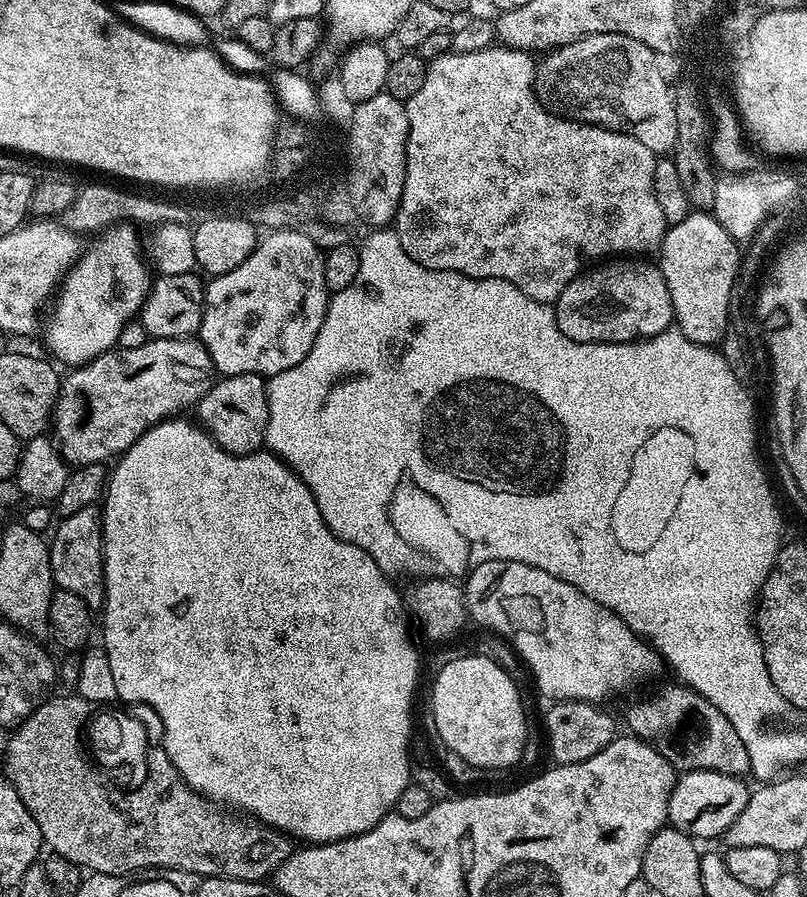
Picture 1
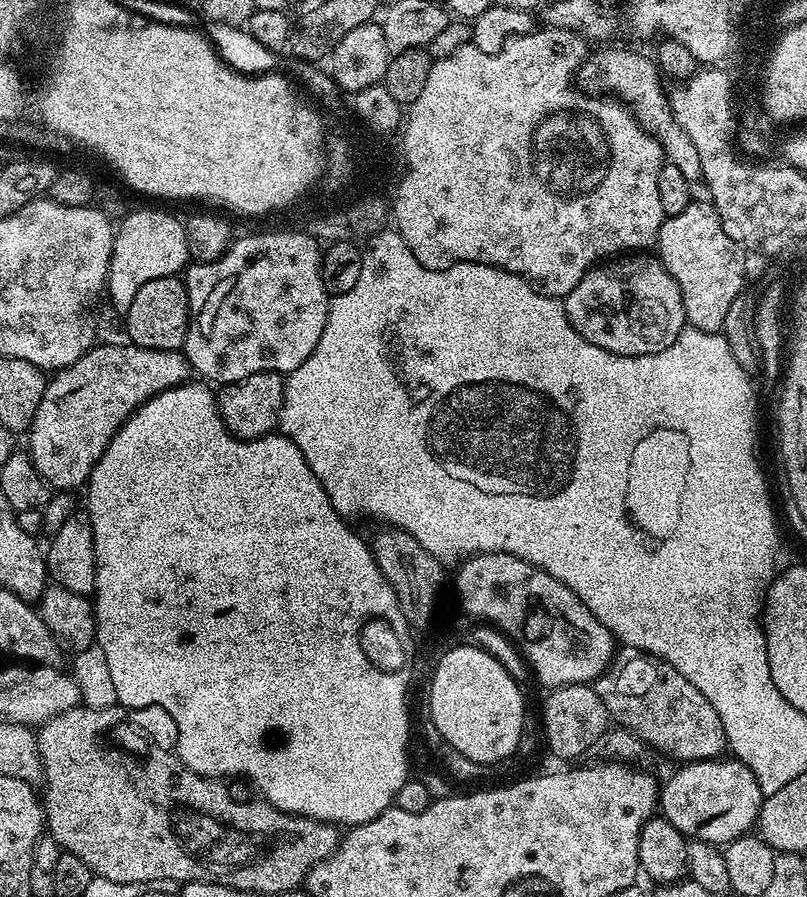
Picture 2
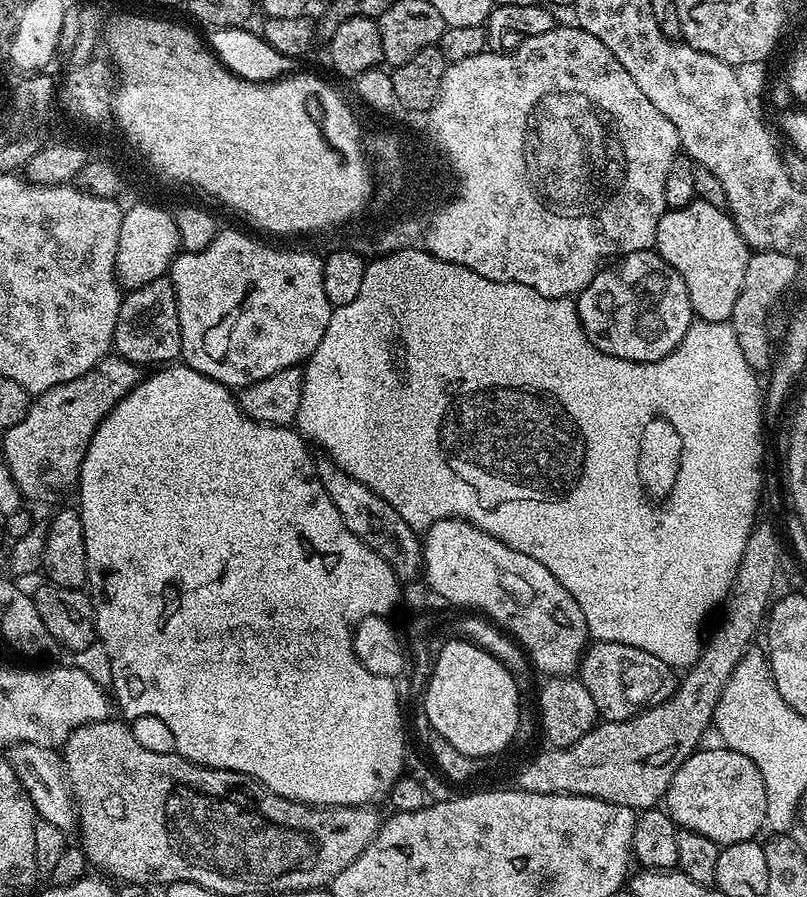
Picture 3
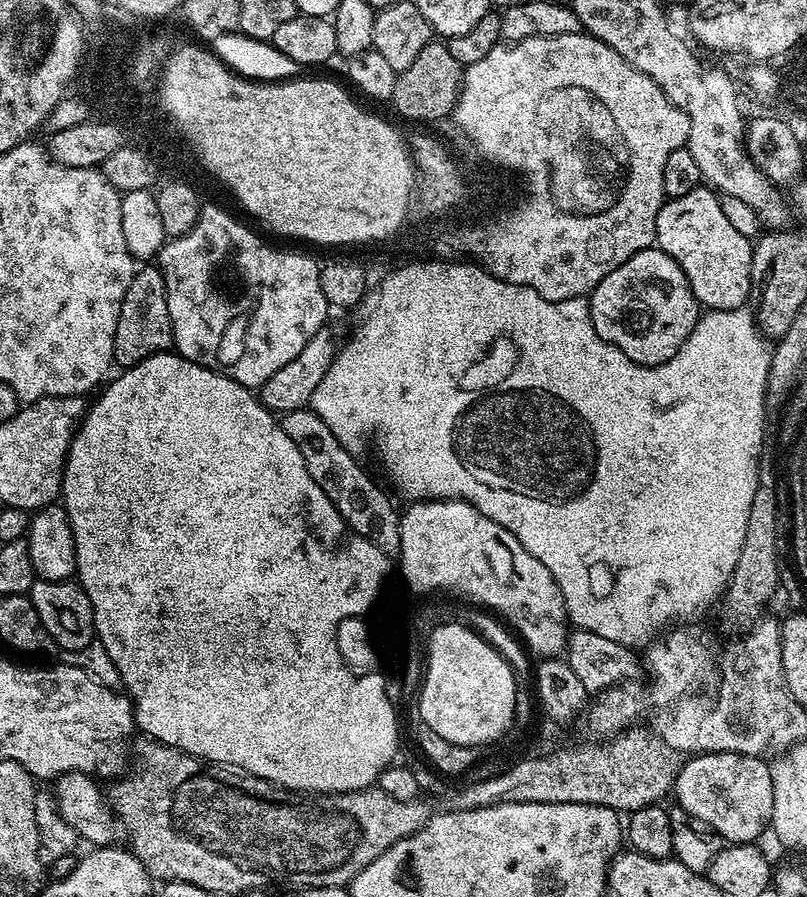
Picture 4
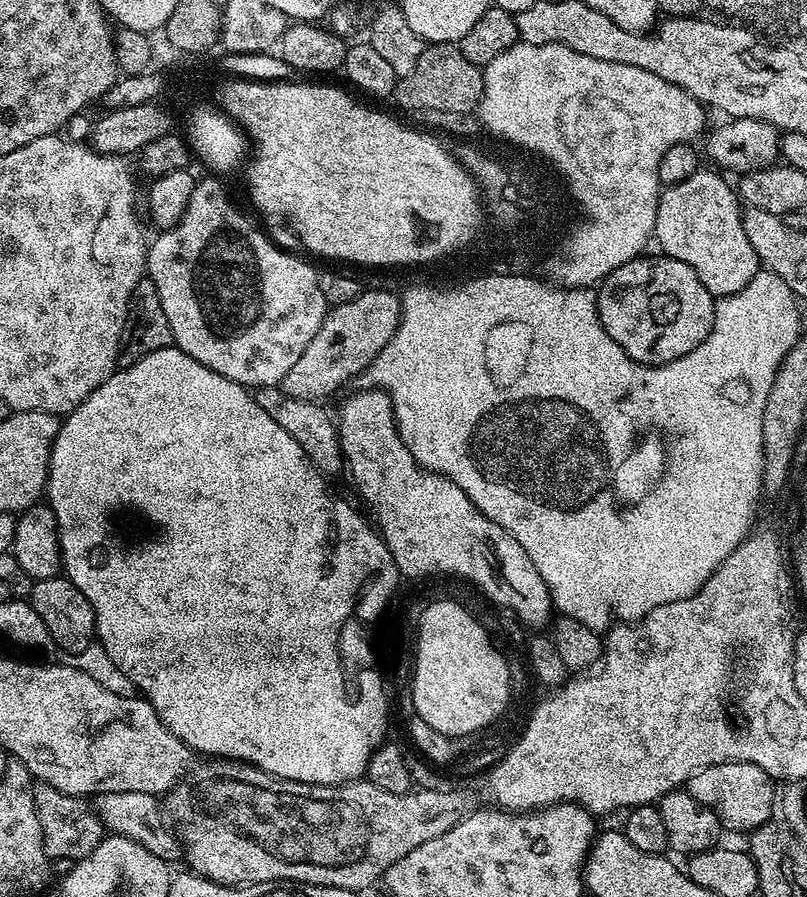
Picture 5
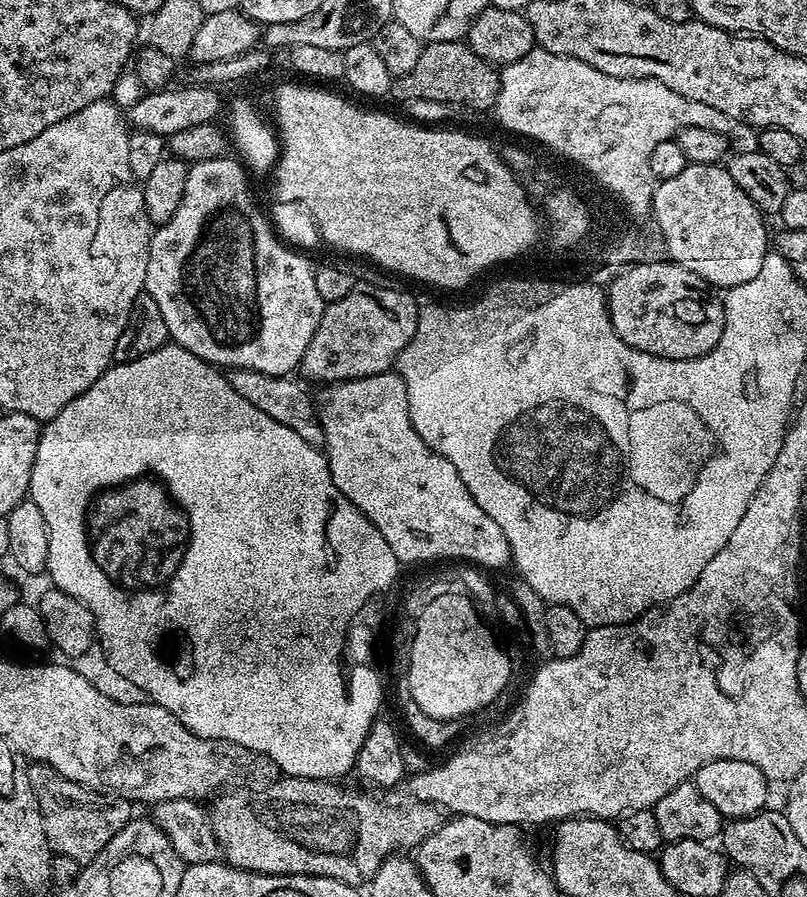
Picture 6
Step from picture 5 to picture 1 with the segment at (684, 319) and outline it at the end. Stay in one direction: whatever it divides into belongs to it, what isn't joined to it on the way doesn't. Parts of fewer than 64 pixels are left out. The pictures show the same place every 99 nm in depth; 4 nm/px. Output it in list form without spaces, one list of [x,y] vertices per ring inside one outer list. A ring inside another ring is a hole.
[[[616,258],[589,267],[575,276],[554,302],[558,330],[562,330],[566,338],[583,344],[631,344],[634,340],[648,340],[673,327],[674,317],[666,278],[655,263],[643,264],[640,260],[643,259]]]

